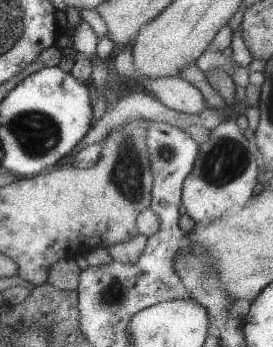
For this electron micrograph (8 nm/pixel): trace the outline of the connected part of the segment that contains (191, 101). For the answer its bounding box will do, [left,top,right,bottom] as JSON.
[142,77,207,115]

